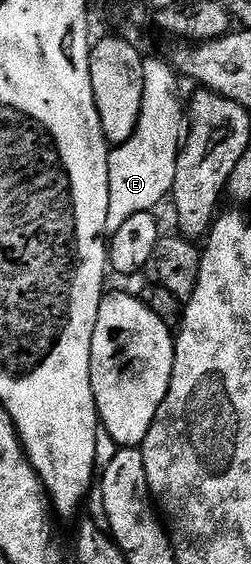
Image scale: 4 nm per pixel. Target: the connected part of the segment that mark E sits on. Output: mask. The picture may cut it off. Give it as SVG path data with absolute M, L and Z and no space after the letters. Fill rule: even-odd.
M145 60L143 66L143 106L139 114L139 122L135 126L135 134L127 142L116 145L109 153L109 205L107 206L107 233L112 234L132 218L134 214L153 212L156 204L166 203L172 193L175 182L175 162L181 152L183 143L183 125L187 116L183 111L183 96L177 89L179 76L168 63L161 60Z

